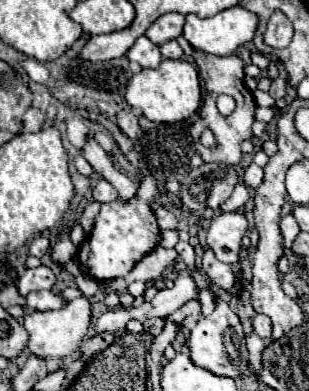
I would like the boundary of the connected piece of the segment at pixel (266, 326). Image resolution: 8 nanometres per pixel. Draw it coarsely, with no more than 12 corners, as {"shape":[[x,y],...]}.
{"shape":[[256,315],[254,331],[266,341],[272,339],[272,321],[268,315]]}

